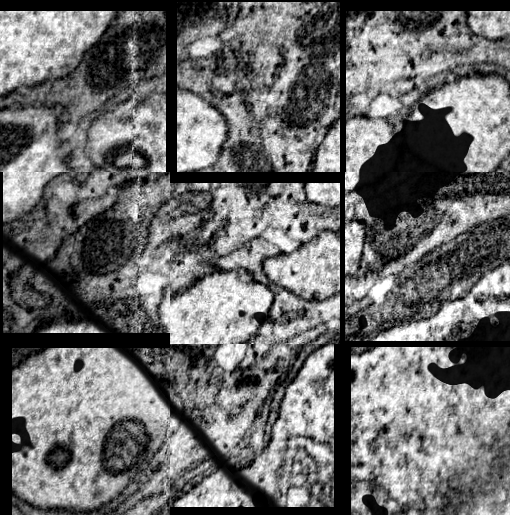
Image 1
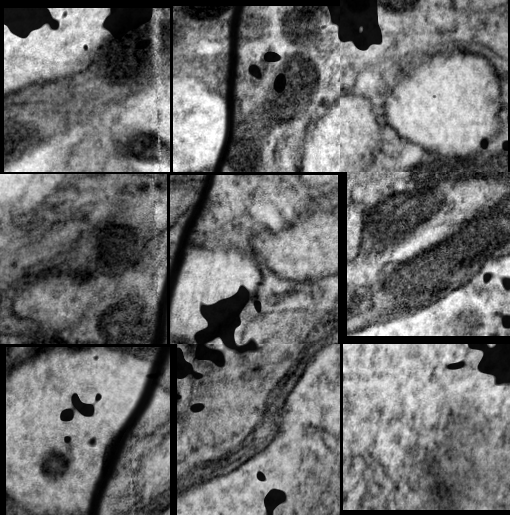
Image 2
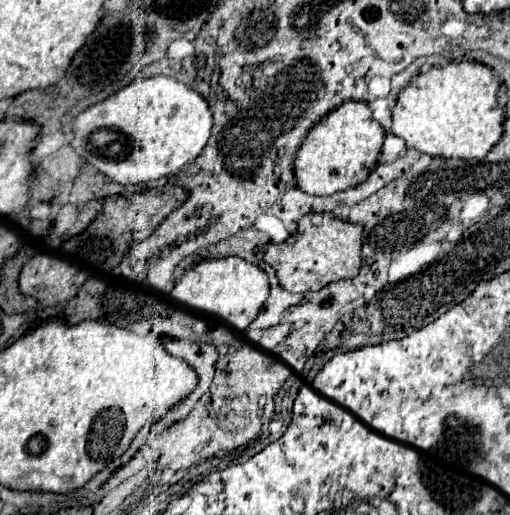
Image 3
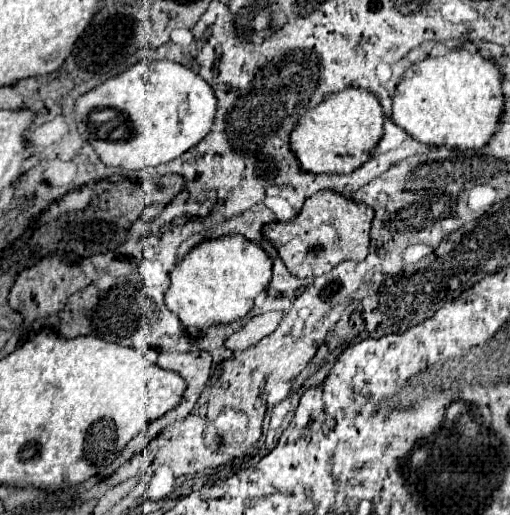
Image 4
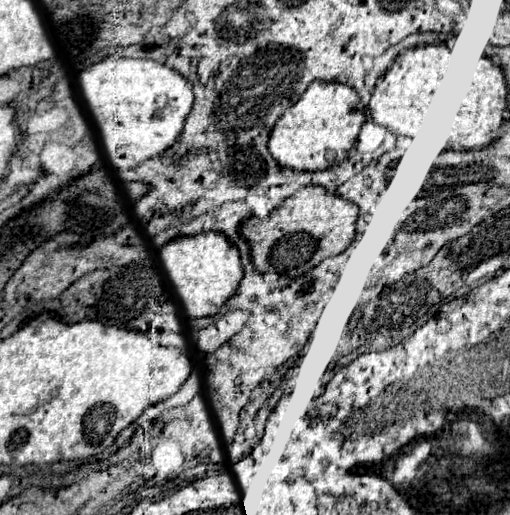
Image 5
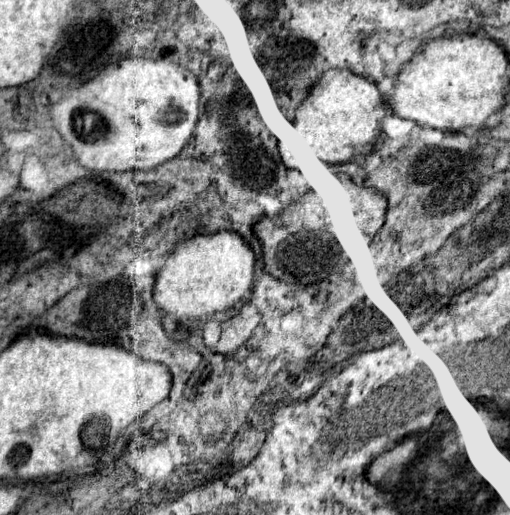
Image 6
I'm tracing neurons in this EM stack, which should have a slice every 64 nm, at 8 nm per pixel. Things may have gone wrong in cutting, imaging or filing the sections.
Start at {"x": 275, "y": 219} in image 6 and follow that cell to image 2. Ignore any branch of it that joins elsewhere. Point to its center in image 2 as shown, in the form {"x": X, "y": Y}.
{"x": 321, "y": 244}

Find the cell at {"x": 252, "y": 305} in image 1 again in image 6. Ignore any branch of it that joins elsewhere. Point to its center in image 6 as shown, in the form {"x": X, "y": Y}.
{"x": 208, "y": 272}

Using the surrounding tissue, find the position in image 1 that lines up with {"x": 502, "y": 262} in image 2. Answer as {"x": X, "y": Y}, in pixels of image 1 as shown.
{"x": 502, "y": 272}

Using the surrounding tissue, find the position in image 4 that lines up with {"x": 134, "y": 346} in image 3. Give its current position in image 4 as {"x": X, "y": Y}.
{"x": 125, "y": 363}

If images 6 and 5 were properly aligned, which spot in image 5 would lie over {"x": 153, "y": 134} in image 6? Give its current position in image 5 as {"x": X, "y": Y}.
{"x": 134, "y": 131}

